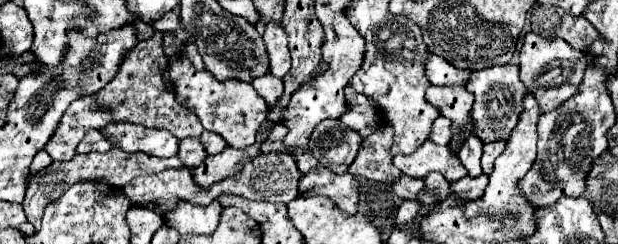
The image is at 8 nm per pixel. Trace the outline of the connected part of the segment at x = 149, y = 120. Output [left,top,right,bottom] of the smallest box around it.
[46,30,202,160]

